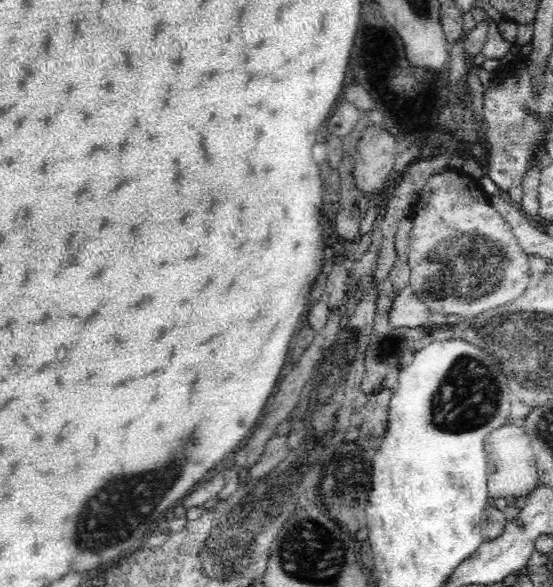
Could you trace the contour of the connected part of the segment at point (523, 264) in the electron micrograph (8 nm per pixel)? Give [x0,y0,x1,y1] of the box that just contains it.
[409,170,529,322]

